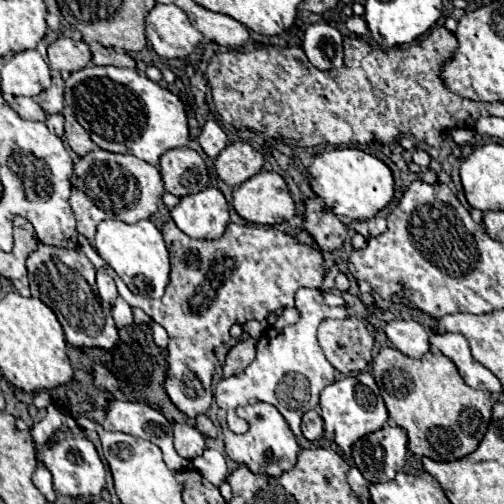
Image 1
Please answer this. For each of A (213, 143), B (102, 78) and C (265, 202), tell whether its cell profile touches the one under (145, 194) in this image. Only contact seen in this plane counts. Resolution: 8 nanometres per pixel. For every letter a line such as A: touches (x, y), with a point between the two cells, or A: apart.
A: apart
B: touches (128, 153)
C: apart

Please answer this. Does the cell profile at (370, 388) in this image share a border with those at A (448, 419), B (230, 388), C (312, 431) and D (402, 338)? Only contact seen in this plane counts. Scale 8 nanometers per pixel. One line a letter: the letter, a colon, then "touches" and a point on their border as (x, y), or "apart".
A: touches (378, 388)
B: touches (322, 389)
C: touches (322, 420)
D: apart

